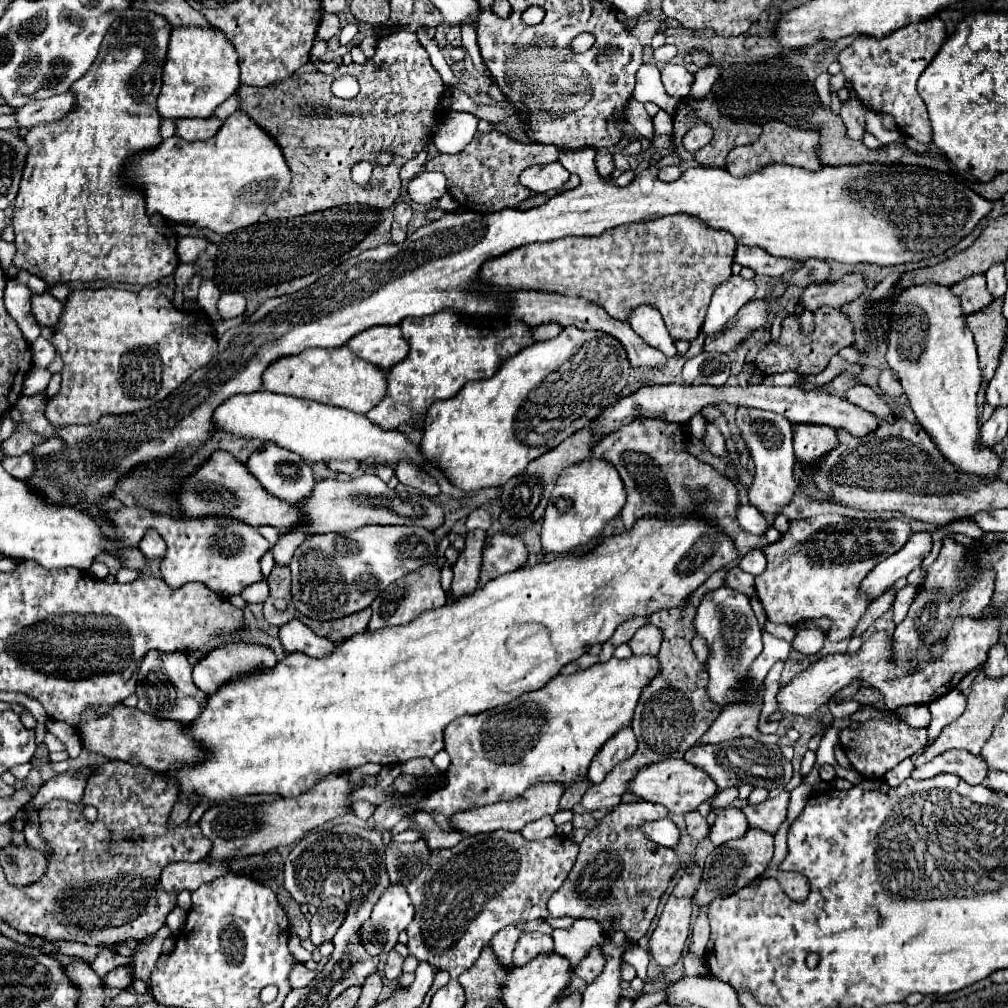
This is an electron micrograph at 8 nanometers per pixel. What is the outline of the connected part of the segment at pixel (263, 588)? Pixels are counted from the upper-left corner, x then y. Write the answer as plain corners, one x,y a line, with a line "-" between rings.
259,580
259,582
253,582
253,584
245,586
245,588
241,590
241,598
243,598
247,604
263,604
263,602
269,598
267,580

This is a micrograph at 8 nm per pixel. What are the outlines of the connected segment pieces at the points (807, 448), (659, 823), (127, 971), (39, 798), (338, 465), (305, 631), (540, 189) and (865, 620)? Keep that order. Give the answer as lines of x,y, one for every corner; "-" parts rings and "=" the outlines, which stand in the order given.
797,424
793,426
793,446
797,460
815,462
819,456
835,448
835,430
817,424
=
663,818
663,820
655,820
655,822
645,822
641,826
643,834
653,840
655,844
661,844
661,846
675,846
677,840
679,840
679,828
669,820
669,818
=
133,964
127,968
121,966
121,968
107,972
101,978
101,984
103,984
103,988
127,988
131,984
131,976
133,976
=
69,772
65,774
57,774
55,778
51,778
28,803
31,807
41,810
45,804
49,804
51,800
67,800
67,802
75,802
79,806
83,806
83,788
85,788
85,780
81,778
73,778
=
345,460
345,462
335,462
335,464
327,464
331,470
335,472
343,472
343,474
351,474
355,470
361,468
361,464
357,460
=
291,620
279,628
279,640
287,652
303,652
311,658
323,658
335,648
335,642
323,640
311,632
303,622
=
543,164
543,166
531,166
521,172
521,184
527,186
535,194
543,194
549,190
561,190
569,180
569,172
559,164
=
887,590
883,596
879,596
877,602
869,604
869,608
863,612
863,618
859,618
859,622
857,622
855,632
853,632
852,636
861,636
879,616
883,616
883,614
889,610
893,598
895,598
895,594
893,594
891,590

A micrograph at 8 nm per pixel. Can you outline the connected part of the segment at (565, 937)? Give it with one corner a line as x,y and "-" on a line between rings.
575,920
569,930
553,930
553,950
569,956
571,968
579,964
579,960
587,954
593,944
603,942
603,928
595,920

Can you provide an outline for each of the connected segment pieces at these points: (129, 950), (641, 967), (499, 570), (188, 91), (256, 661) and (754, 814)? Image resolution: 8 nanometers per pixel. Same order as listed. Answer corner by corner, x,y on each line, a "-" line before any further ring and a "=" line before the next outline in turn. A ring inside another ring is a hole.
127,938
119,944
115,944
115,952
121,956
129,956
129,958
133,958
137,954
137,948
139,948
139,940
135,940
135,938
=
635,948
635,952
625,952
623,958
635,968
638,977
646,980
649,954
643,948
=
497,532
489,540
489,546
483,552
481,584
511,570
517,570
525,560
527,560
525,544
517,536
507,536
507,532
=
183,26
171,30
167,62
163,68
163,88
157,110
163,118
211,118
215,108
239,88
239,64
233,44
217,28
=
235,642
209,650
193,666
193,682
207,694
219,684
241,676
241,672
253,672
255,668
271,668
275,654
265,644
=
781,792
777,798
767,798
761,804
747,804
741,810
749,826
775,834
787,816
787,802
789,802
789,792

